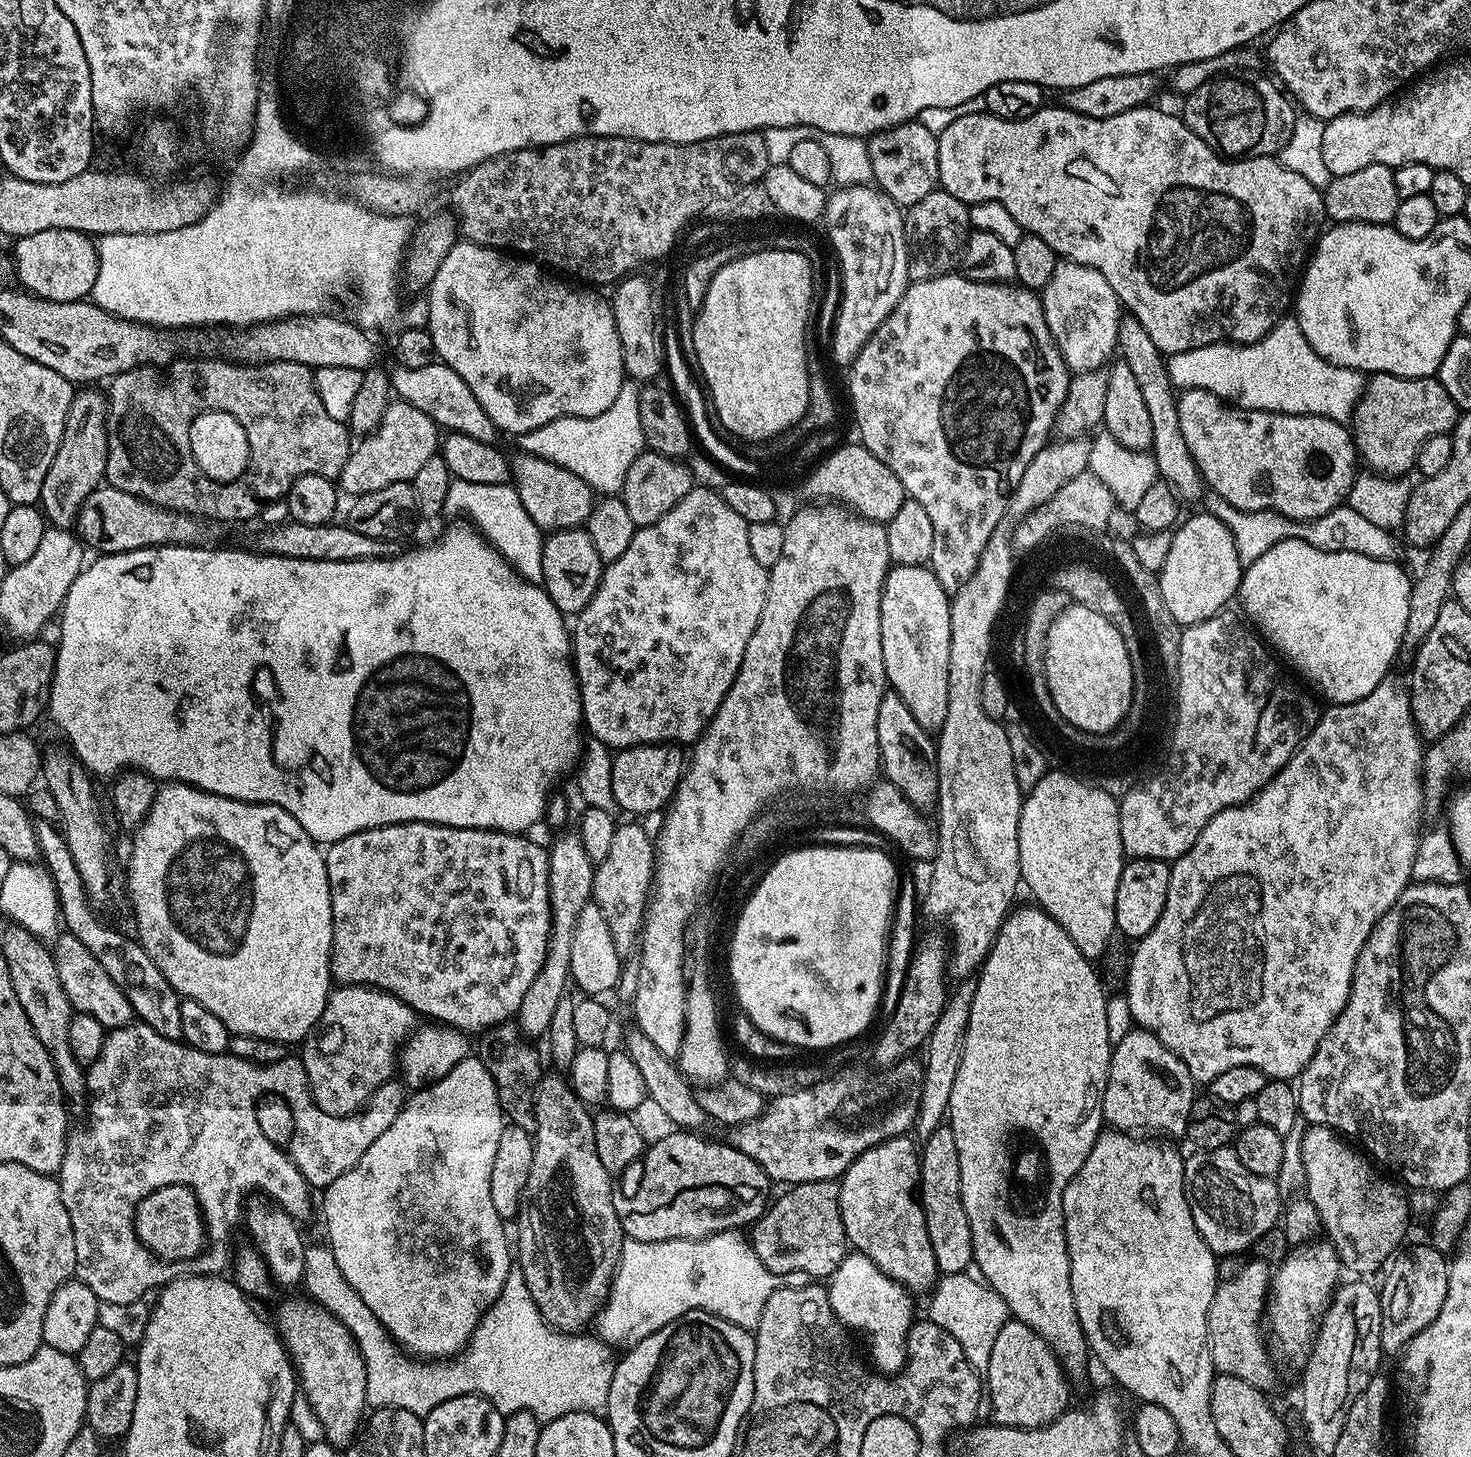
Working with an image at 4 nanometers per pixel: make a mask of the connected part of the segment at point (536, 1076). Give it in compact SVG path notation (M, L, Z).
M512 1022L495 1024L493 1028L483 1033L479 1040L480 1044L476 1050L477 1059L490 1070L498 1094L499 1106L507 1121L533 1131L536 1126L536 1085L544 1074L537 1052L529 1045L531 1043L519 1027Z

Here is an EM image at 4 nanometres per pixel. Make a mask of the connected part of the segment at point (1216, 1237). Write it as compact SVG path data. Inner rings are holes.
M1231 1147L1196 1150L1184 1161L1184 1192L1188 1195L1190 1214L1194 1218L1194 1226L1198 1226L1198 1234L1210 1246L1217 1257L1232 1256L1235 1252L1244 1252L1255 1240L1260 1240L1272 1227L1277 1227L1282 1216L1282 1193L1275 1179L1258 1174L1250 1174L1242 1162L1238 1162L1238 1154Z

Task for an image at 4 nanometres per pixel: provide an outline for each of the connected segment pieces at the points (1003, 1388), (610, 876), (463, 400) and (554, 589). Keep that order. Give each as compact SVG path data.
M1010 1318L998 1330L986 1373L986 1400L992 1403L995 1423L1008 1428L1042 1428L1052 1423L1069 1407L1067 1382L1052 1348L1030 1326Z
M617 823L610 851L600 864L595 865L592 874L591 903L602 910L614 947L621 958L631 957L637 951L656 874L656 846L653 837L650 832L648 836L647 830L640 825L643 823L628 823L632 824Z
M434 362L430 366L413 368L396 366L393 369L390 372L393 393L410 406L422 410L422 414L433 420L437 428L466 434L478 442L493 445L497 443L498 429L495 422L489 418L486 410L482 410L478 398L474 398L474 394L470 391L470 386L466 386L466 382L458 378L453 368Z
M583 527L563 528L545 535L542 587L560 612L579 614L594 598L605 567L605 561L598 558L598 550L594 550L594 542L590 542L590 534Z

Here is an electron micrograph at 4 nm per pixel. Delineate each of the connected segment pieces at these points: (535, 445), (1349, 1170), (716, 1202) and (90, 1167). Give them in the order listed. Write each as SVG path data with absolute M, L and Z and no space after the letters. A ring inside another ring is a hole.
M625 382L622 390L618 390L618 398L614 398L602 414L594 414L590 418L563 416L554 422L546 422L546 426L519 433L519 451L546 458L546 462L554 462L554 466L562 466L562 470L578 474L582 482L592 487L593 493L623 493L626 474L630 466L634 466L634 458L638 458L646 448L642 418L638 415L640 389L639 383Z
M1321 1124L1305 1127L1302 1138L1302 1163L1306 1166L1304 1186L1308 1199L1314 1202L1318 1210L1328 1243L1333 1244L1336 1253L1340 1255L1341 1265L1347 1271L1349 1268L1352 1274L1368 1274L1364 1272L1376 1271L1379 1273L1393 1259L1394 1253L1401 1247L1399 1244L1403 1242L1404 1235L1408 1232L1410 1196L1395 1179L1385 1175L1363 1151L1355 1147L1352 1149L1351 1146L1353 1147L1335 1128L1327 1128Z
M672 1130L669 1136L664 1136L653 1144L651 1141L647 1145L642 1157L643 1164L644 1173L640 1176L640 1185L637 1186L636 1193L625 1204L623 1201L619 1209L620 1225L629 1240L704 1240L719 1232L740 1230L743 1224L751 1226L770 1207L773 1181L764 1173L763 1166L742 1154L737 1148L733 1148L731 1143L715 1144L712 1140L703 1140L700 1134L692 1130Z
M133 1022L121 1028L111 1029L104 1037L102 1054L98 1054L98 1058L94 1063L87 1065L86 1075L88 1077L88 1096L90 1097L86 1104L88 1129L85 1132L73 1131L69 1135L58 1179L60 1182L60 1193L62 1194L62 1206L66 1206L66 1214L70 1214L70 1226L74 1226L74 1250L76 1251L75 1279L81 1280L86 1286L90 1286L90 1290L94 1290L96 1297L106 1303L134 1302L135 1300L147 1297L147 1292L153 1291L152 1293L155 1293L157 1289L170 1283L177 1276L220 1274L225 1271L224 1267L227 1269L233 1263L233 1253L231 1251L228 1253L227 1246L220 1240L214 1241L213 1244L211 1241L207 1245L203 1255L195 1260L165 1262L155 1259L152 1253L140 1243L140 1239L136 1236L136 1208L142 1203L145 1196L149 1196L151 1192L157 1192L159 1188L169 1188L175 1184L187 1184L198 1198L200 1210L204 1214L205 1229L209 1233L217 1232L224 1240L230 1239L232 1231L236 1228L236 1223L238 1225L241 1223L244 1205L253 1194L268 1197L279 1208L286 1210L286 1214L290 1214L293 1220L303 1222L312 1212L312 1192L308 1189L308 1180L317 1190L323 1190L330 1186L330 1182L334 1182L334 1178L342 1178L342 1174L346 1174L346 1170L353 1168L358 1162L358 1158L362 1158L362 1154L366 1154L368 1147L390 1127L390 1122L394 1122L394 1118L398 1118L398 1114L404 1108L404 1101L406 1099L405 1085L399 1079L393 1078L386 1081L382 1086L378 1086L378 1090L368 1099L368 1103L359 1112L354 1113L353 1116L326 1114L326 1110L318 1110L318 1106L314 1102L312 1091L306 1078L304 1062L299 1055L292 1056L292 1054L285 1054L282 1059L273 1064L252 1064L248 1060L240 1060L237 1056L231 1054L211 1056L202 1050L194 1050L191 1046L179 1040L170 1041L169 1038L162 1038L157 1031L152 1030L150 1026L141 1022ZM269 1094L280 1096L287 1102L294 1114L294 1134L290 1138L288 1145L286 1145L286 1151L281 1145L270 1142L270 1138L266 1138L266 1134L262 1134L262 1129L258 1127L256 1101L260 1097Z

